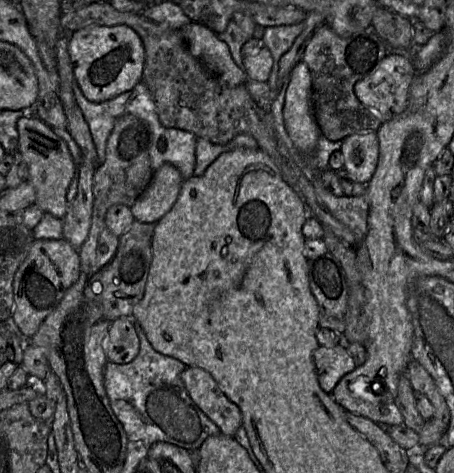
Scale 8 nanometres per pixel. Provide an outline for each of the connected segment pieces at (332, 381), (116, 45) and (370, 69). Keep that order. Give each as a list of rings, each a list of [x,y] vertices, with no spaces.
[[[343,341],[315,350],[313,361],[320,387],[331,394],[339,380],[355,368],[355,362]]]
[[[127,25],[89,26],[73,32],[68,42],[74,77],[86,99],[101,103],[131,90],[142,80],[145,48]]]
[[[327,24],[316,30],[304,51],[302,61],[311,72],[312,107],[322,136],[335,142],[352,134],[377,131],[380,128],[381,119],[360,102],[354,86],[359,80],[373,74],[389,52],[390,48],[372,26],[349,37],[338,36]]]

